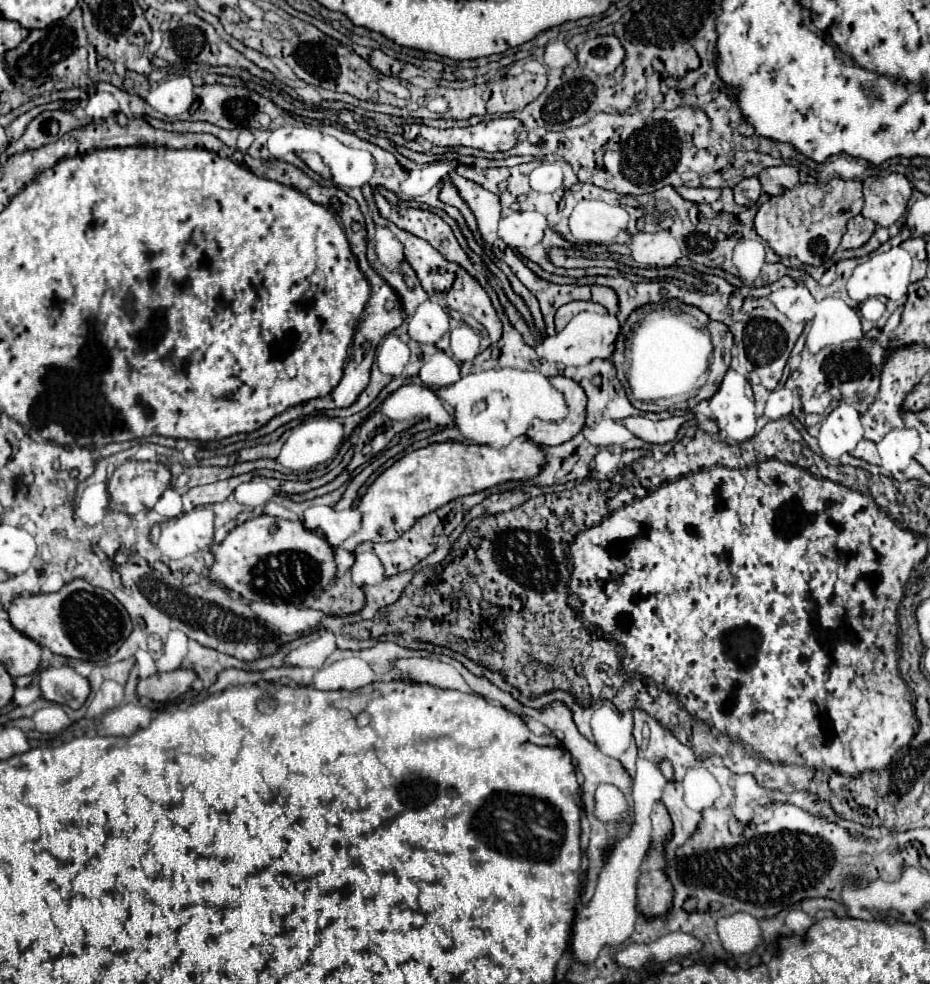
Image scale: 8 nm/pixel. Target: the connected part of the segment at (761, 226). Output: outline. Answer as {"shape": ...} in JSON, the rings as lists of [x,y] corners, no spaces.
{"shape":[[[831,179],[825,185],[797,185],[779,197],[769,197],[755,215],[757,233],[781,257],[797,257],[805,265],[829,261],[841,243],[847,221],[863,209],[861,181]]]}

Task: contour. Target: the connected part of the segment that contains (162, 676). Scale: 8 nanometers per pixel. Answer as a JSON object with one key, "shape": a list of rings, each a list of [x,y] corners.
{"shape":[[[175,669],[169,673],[155,673],[147,679],[139,679],[137,695],[147,697],[151,701],[171,701],[183,695],[197,675],[189,669]]]}

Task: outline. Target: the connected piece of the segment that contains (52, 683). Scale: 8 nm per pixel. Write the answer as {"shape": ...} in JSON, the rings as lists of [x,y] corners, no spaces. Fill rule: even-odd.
{"shape":[[[47,667],[39,675],[41,697],[59,705],[79,709],[89,695],[89,681],[77,675],[71,667]]]}

